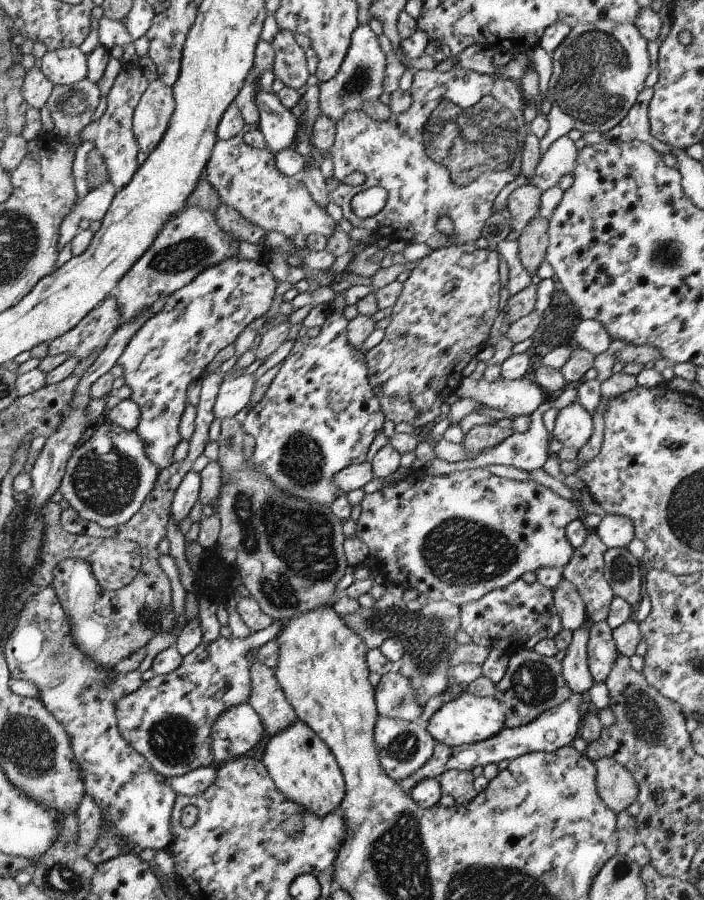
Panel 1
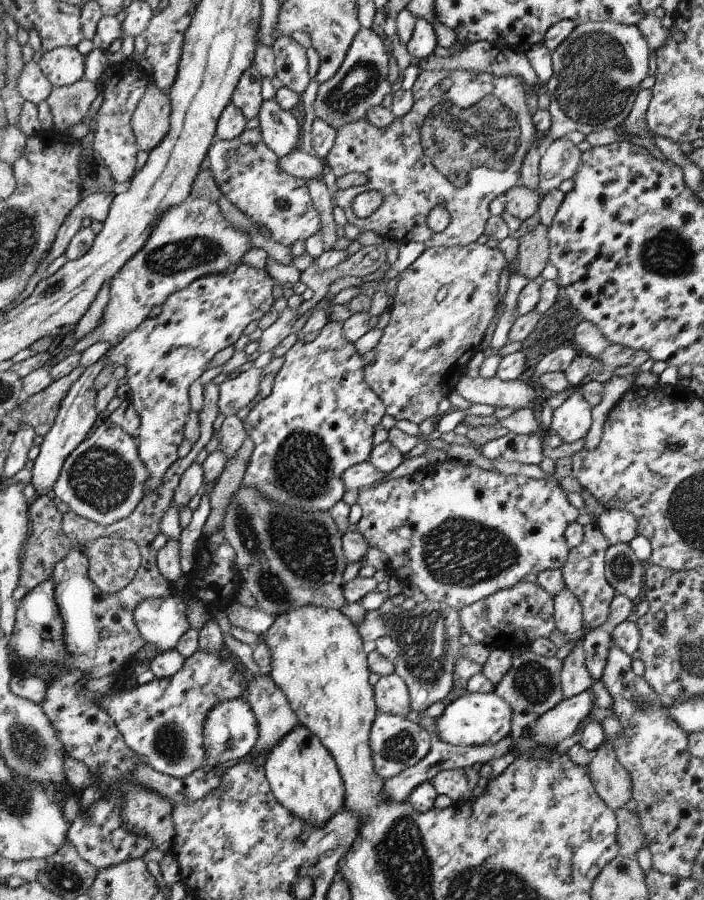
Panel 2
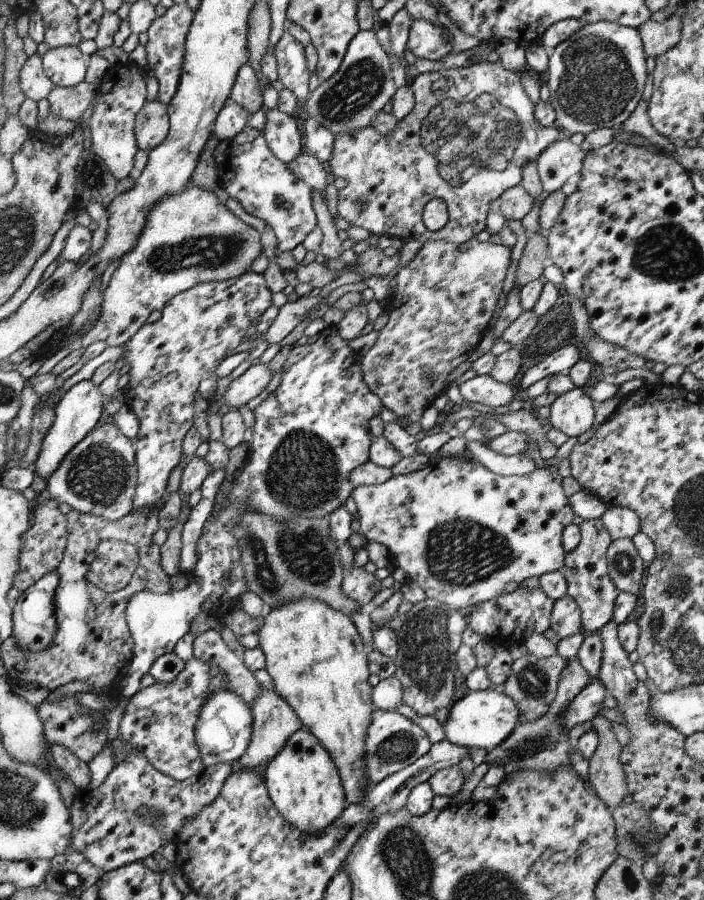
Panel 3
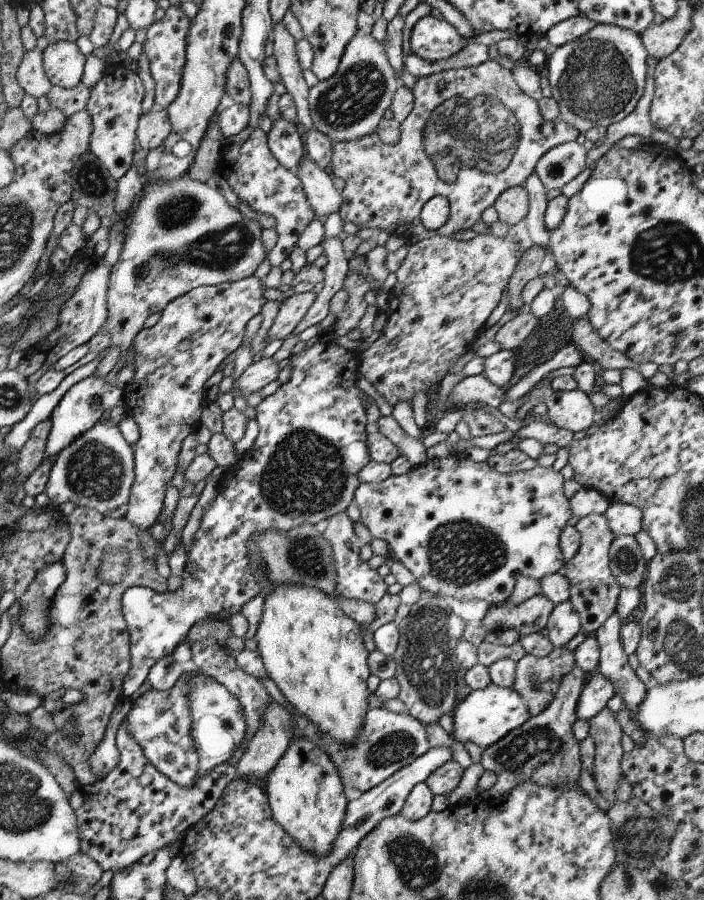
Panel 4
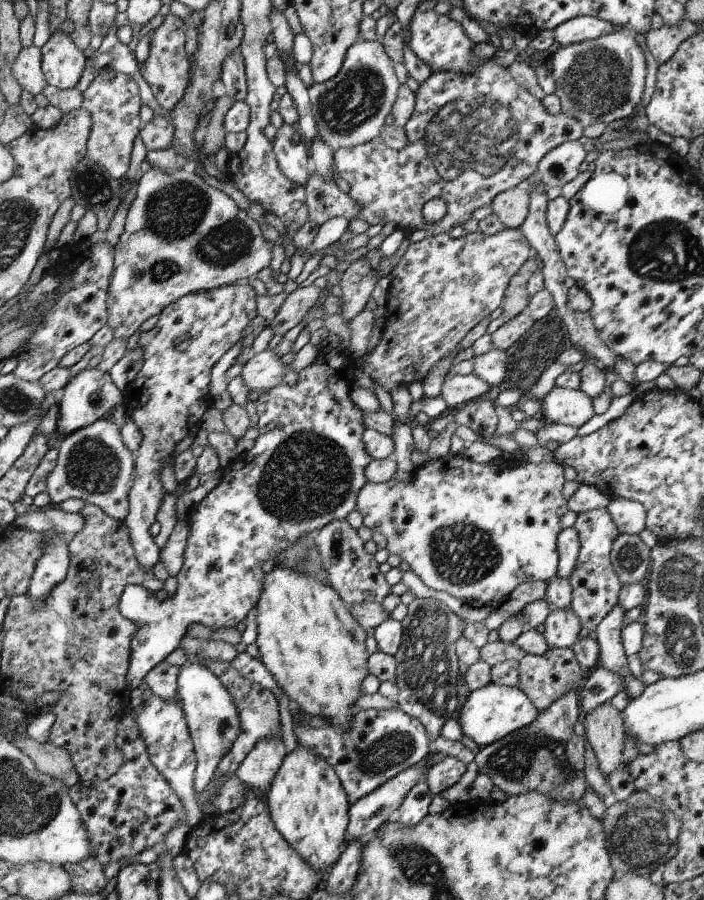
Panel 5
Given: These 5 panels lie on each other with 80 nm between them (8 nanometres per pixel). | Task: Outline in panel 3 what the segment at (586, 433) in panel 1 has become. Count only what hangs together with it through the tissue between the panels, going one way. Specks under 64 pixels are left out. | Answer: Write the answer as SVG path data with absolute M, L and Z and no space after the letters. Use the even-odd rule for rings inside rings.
M576 386L560 395L550 408L546 425L558 429L568 438L584 434L594 424L594 404L582 389Z

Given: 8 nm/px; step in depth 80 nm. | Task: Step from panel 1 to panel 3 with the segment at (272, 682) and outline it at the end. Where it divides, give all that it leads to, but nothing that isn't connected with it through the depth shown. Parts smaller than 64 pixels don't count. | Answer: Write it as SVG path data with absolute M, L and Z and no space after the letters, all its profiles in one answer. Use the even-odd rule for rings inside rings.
M261 686L261 694L253 700L250 707L254 714L253 738L247 752L236 763L238 767L244 769L266 766L270 760L279 754L294 732L303 726L294 709L275 689L266 689Z

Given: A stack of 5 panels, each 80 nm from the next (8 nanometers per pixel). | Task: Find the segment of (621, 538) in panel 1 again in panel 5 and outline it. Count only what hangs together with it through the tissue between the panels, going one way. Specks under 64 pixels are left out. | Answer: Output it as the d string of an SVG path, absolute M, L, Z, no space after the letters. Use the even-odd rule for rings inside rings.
M612 497L606 509L620 534L639 535L646 528L646 508L638 501Z

